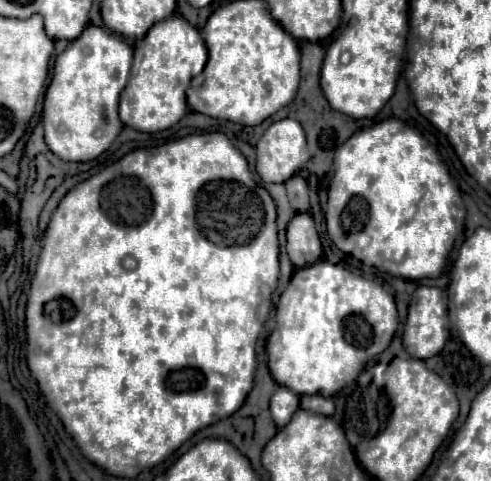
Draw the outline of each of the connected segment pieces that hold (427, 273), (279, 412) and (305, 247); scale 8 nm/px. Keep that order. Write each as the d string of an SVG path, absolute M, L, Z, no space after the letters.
M390 117L354 133L336 149L326 207L328 235L340 251L356 257L368 267L412 281L436 279L446 265L457 236L464 230L465 209L460 207L461 200L461 191L448 175L434 147L414 127Z
M280 387L272 395L270 413L272 413L272 419L278 425L278 429L282 429L290 421L290 417L298 411L298 403L300 403L300 397L292 389L286 389L286 387Z
M298 213L288 223L288 257L294 267L306 267L316 263L322 257L322 243L314 225L314 219L308 213Z

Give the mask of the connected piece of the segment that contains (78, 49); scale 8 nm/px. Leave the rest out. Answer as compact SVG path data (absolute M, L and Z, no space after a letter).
M88 25L64 53L56 57L54 75L46 91L42 125L46 145L64 161L92 161L102 155L122 131L118 97L132 67L132 47L116 33Z

